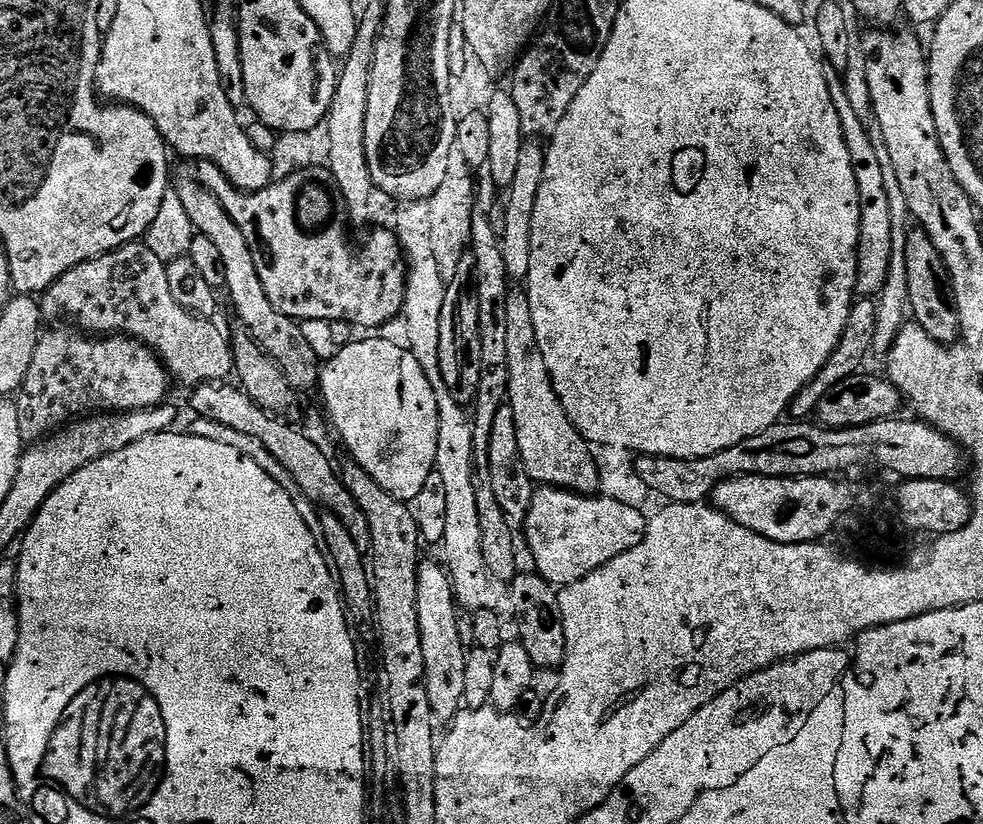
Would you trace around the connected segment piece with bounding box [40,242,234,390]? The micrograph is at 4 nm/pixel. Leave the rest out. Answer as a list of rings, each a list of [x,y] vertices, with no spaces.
[[[137,242],[123,244],[112,252],[95,256],[92,260],[74,266],[66,274],[62,274],[43,293],[40,300],[40,310],[45,317],[56,320],[65,316],[69,325],[75,326],[85,334],[95,334],[97,337],[126,336],[130,340],[138,340],[155,352],[169,377],[180,384],[185,384],[188,390],[199,388],[201,384],[224,382],[233,375],[232,345],[229,337],[223,336],[212,325],[211,319],[196,316],[193,312],[182,310],[174,297],[170,295],[170,282],[166,278],[167,263],[148,248],[147,243]]]

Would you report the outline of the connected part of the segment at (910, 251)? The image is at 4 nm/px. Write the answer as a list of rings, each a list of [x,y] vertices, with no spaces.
[[[919,226],[913,227],[908,234],[906,278],[908,279],[908,306],[911,319],[918,326],[922,326],[922,330],[926,330],[926,334],[930,334],[934,342],[955,345],[961,339],[961,335],[952,279],[946,270],[946,262],[942,254],[938,254],[934,242],[930,242],[930,238]]]

